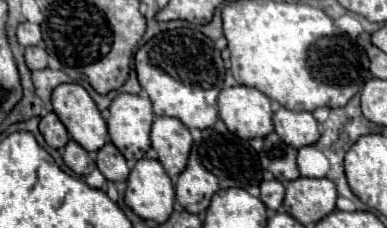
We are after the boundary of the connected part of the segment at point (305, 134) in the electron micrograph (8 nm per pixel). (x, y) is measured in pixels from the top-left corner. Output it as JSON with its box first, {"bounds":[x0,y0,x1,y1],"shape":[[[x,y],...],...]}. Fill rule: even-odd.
{"bounds":[272,107,320,149],"shape":[[[280,107],[274,113],[272,123],[274,123],[274,131],[278,133],[278,137],[294,149],[314,145],[320,137],[320,125],[314,119],[314,115],[308,111],[296,113],[296,111]]]}

